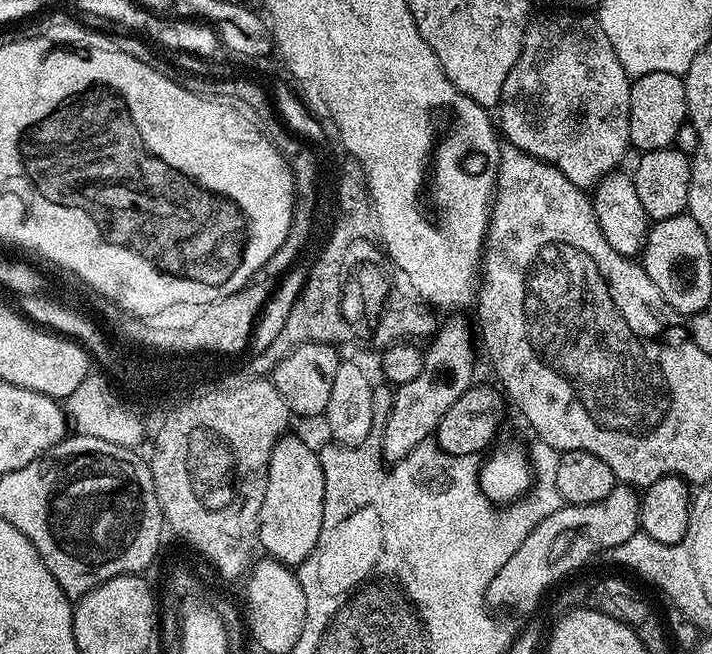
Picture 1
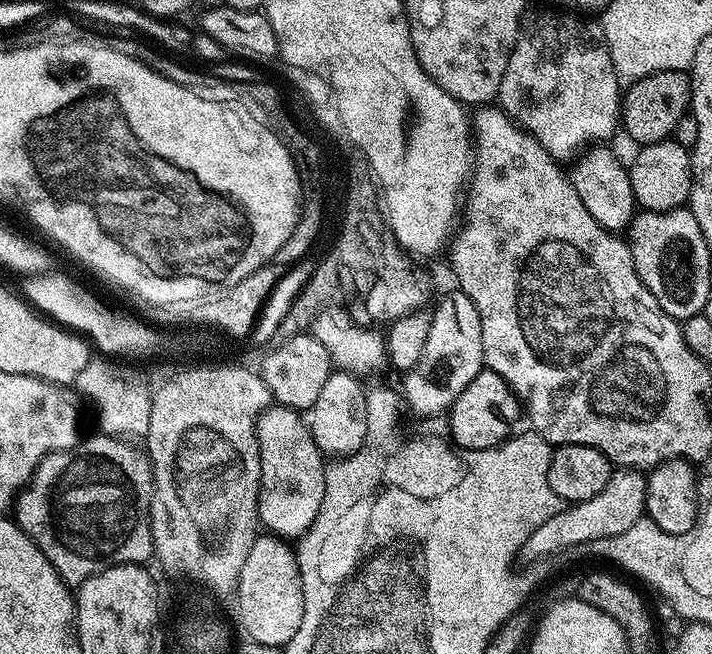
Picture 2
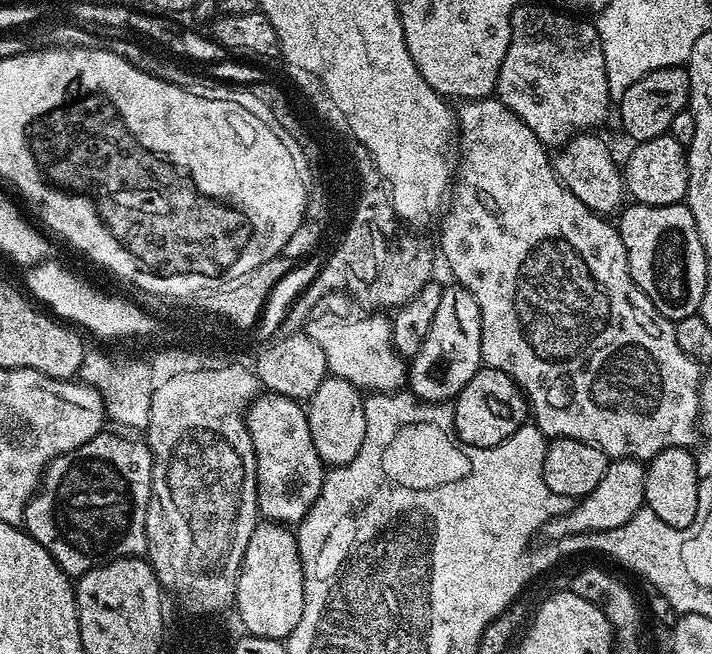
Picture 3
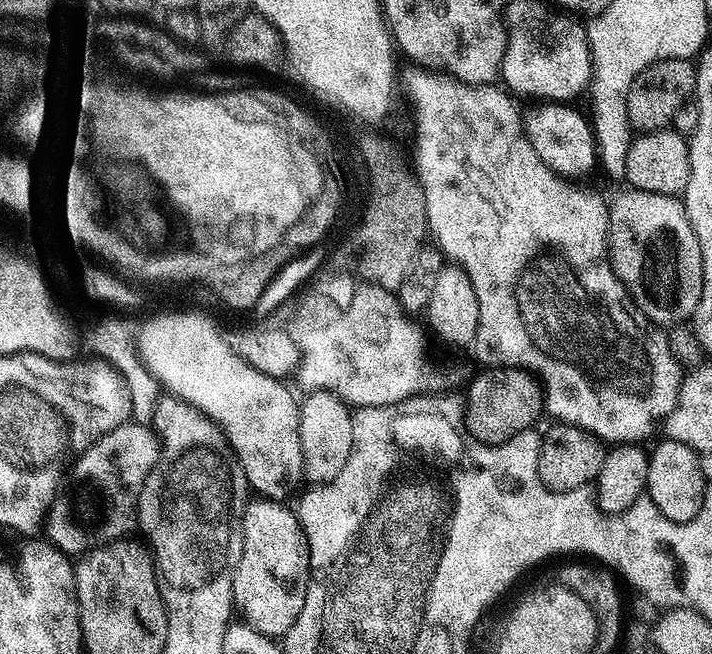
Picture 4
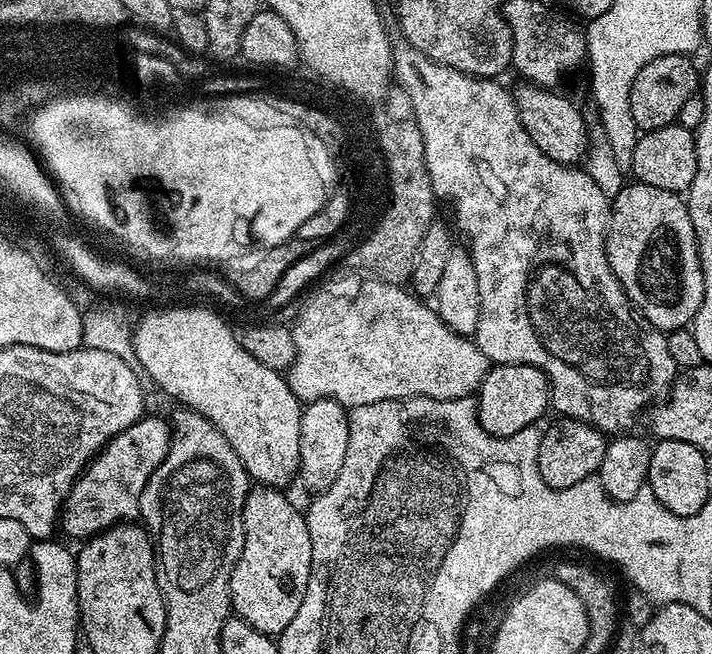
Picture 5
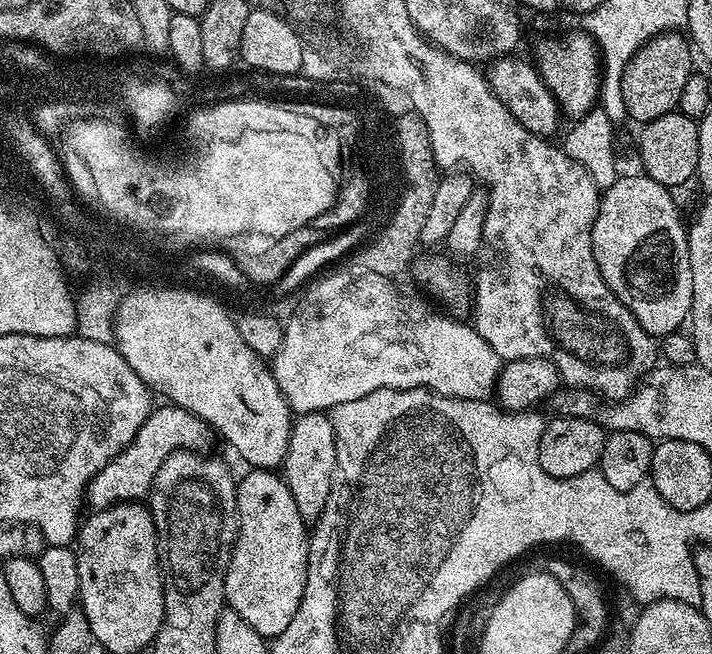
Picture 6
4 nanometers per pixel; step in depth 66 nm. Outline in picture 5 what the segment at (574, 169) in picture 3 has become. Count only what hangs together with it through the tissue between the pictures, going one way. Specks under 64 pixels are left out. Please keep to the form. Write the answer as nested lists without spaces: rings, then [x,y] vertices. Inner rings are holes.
[[[527,82],[521,85],[514,92],[516,109],[534,146],[538,146],[538,150],[542,150],[542,154],[546,154],[554,162],[569,166],[579,165],[585,159],[590,143],[590,128],[589,125],[584,125],[583,114],[566,97],[559,96],[559,91],[538,88]]]

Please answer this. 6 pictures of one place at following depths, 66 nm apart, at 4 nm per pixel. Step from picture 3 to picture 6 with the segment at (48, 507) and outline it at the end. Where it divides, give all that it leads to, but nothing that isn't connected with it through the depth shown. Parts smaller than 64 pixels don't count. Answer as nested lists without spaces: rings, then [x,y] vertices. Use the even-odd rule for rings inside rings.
[[[164,402],[153,407],[146,422],[134,434],[134,438],[126,447],[114,456],[88,484],[86,504],[89,509],[109,508],[111,504],[140,502],[147,497],[154,478],[162,466],[162,462],[177,450],[208,450],[214,440],[214,430],[202,418],[198,418],[190,410],[179,408],[171,402]]]

